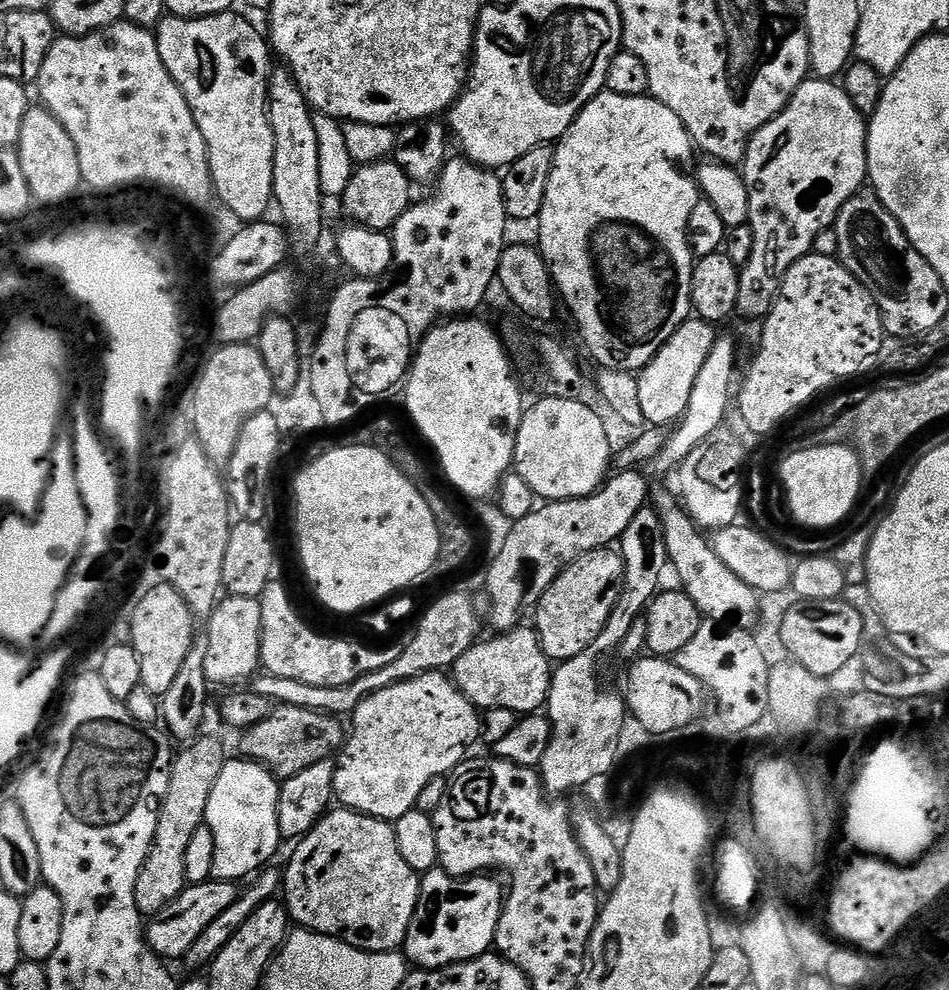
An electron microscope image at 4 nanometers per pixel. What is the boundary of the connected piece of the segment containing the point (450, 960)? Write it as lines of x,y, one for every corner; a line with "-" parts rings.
439,866
423,873
420,882
420,897
418,906
414,910
414,918
410,922
410,930
406,934
402,951
413,965
421,969
445,968
458,962
467,962
484,955
496,943
496,931
500,915
504,912
506,899
505,889
492,874
477,874
475,876
452,876

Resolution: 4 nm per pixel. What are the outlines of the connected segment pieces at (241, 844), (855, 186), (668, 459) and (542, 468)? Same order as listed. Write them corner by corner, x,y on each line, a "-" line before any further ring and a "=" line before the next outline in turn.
235,759
225,762
218,782
214,782
214,790
210,790
204,824
214,834
212,876
217,880
240,882
243,876
259,873
282,845
278,826
281,781
255,760
=
809,78
798,86
787,106
749,138
742,161
742,175
750,194
748,223
752,225
754,250
740,268
736,303
739,315
757,321
767,317
772,303
780,295
780,283
790,266
812,252
818,234
833,227
842,206
865,187
868,180
867,137
865,113
859,112
854,102
850,102
843,87
828,78
=
724,334
717,335
714,346
702,362
702,371
694,382
694,390
690,390
690,402
686,406
684,415
671,429
661,452
657,454
654,467
660,472
679,469
684,459
696,446
705,442
710,434
714,434
725,423
724,415
728,412
728,403
734,400
734,384
732,388
732,375
736,372
736,344
=
545,395
536,405
525,407
524,417
520,420
514,458
512,459
515,475
520,476
532,491
533,497
541,501
577,500
583,496
594,494
603,488
609,479
610,471
614,464
614,448
606,438
605,427
597,414
581,402
569,398
550,397

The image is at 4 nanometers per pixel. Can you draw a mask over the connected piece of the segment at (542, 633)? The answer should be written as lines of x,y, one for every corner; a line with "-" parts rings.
615,547
587,552
569,564
549,588
539,593
534,631
548,659
563,662
585,652
602,634
623,589
624,560

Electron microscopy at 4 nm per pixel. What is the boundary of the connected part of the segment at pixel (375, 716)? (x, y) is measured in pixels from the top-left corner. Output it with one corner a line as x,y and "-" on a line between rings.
443,671
423,672
421,676
370,694
351,713
351,720
352,728
350,724
350,731
336,760
335,799
353,812
364,812
367,816
377,816
379,820
389,822
413,811
422,789
433,778
448,776
465,759
464,751
478,740
482,732
481,713
462,694
455,680

